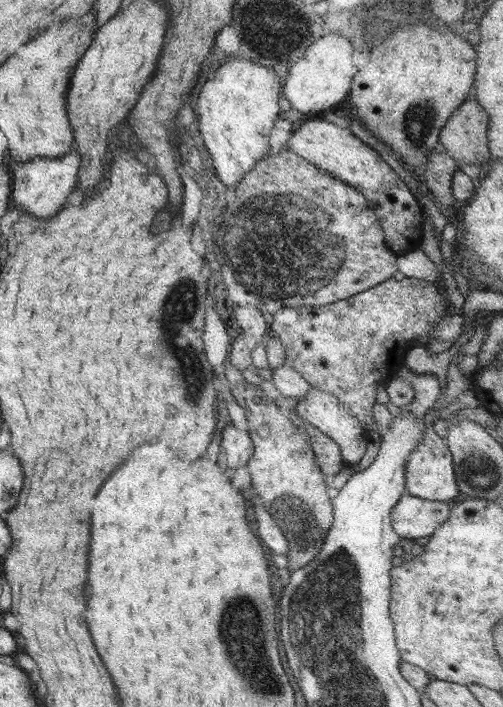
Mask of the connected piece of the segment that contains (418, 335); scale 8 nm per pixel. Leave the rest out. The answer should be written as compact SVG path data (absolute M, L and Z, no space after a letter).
M404 277L400 281L392 278L332 304L282 308L273 316L269 338L277 338L283 343L284 363L292 365L311 387L334 393L339 402L348 407L356 415L356 419L360 419L362 427L370 432L375 429L373 406L376 404L377 387L386 386L386 381L405 365L408 350L420 344L420 341L427 344L435 340L434 336L430 337L430 331L452 311L447 295L437 283L420 278Z

